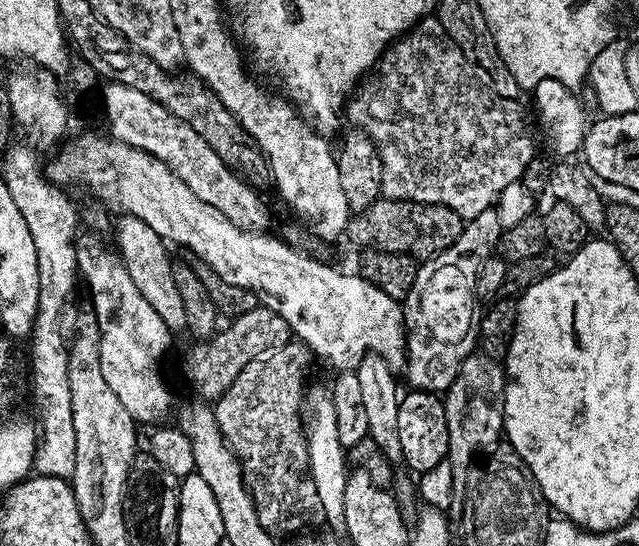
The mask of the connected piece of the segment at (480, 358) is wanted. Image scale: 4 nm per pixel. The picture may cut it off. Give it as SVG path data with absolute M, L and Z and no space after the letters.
M473 354L465 358L457 377L443 393L446 410L446 430L448 431L447 462L453 474L453 505L464 503L464 491L468 481L468 472L474 467L476 455L485 448L491 449L496 439L504 436L504 385L506 368L501 361L483 354Z

